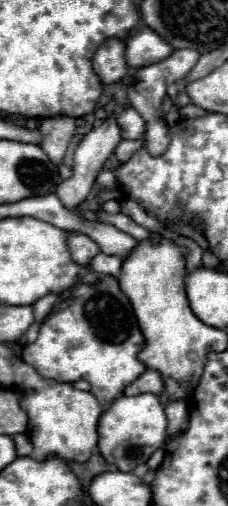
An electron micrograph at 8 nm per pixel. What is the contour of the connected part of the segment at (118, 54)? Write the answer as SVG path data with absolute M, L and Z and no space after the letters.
M110 38L96 50L94 72L100 76L104 84L118 82L128 72L130 66L126 62L124 50L126 50L126 42L122 42L120 38Z

